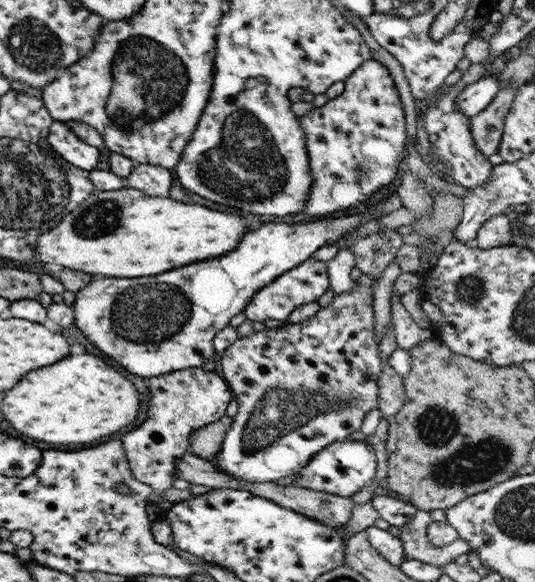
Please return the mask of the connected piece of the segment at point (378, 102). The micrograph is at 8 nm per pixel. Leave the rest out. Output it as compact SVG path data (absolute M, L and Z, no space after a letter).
M370 58L357 66L344 80L341 94L298 118L304 134L312 178L301 213L310 217L318 216L319 219L324 219L325 216L328 218L329 214L358 206L371 193L382 186L387 186L395 178L399 163L405 158L406 135L401 106L389 71L381 63Z

